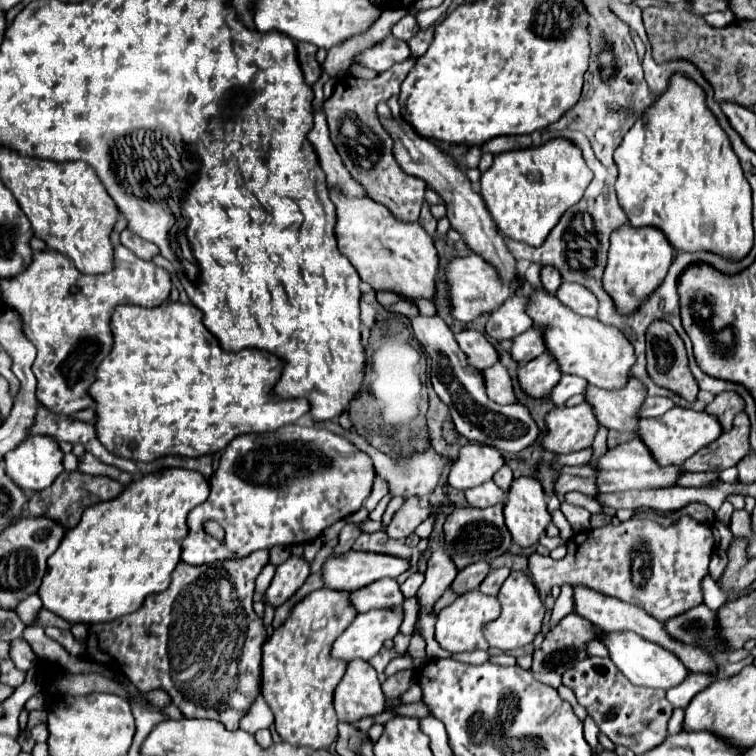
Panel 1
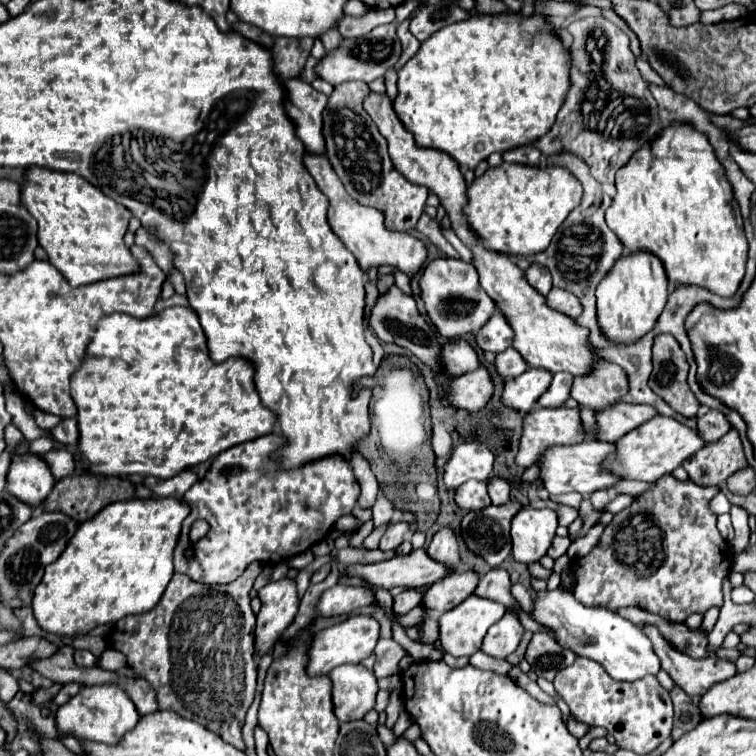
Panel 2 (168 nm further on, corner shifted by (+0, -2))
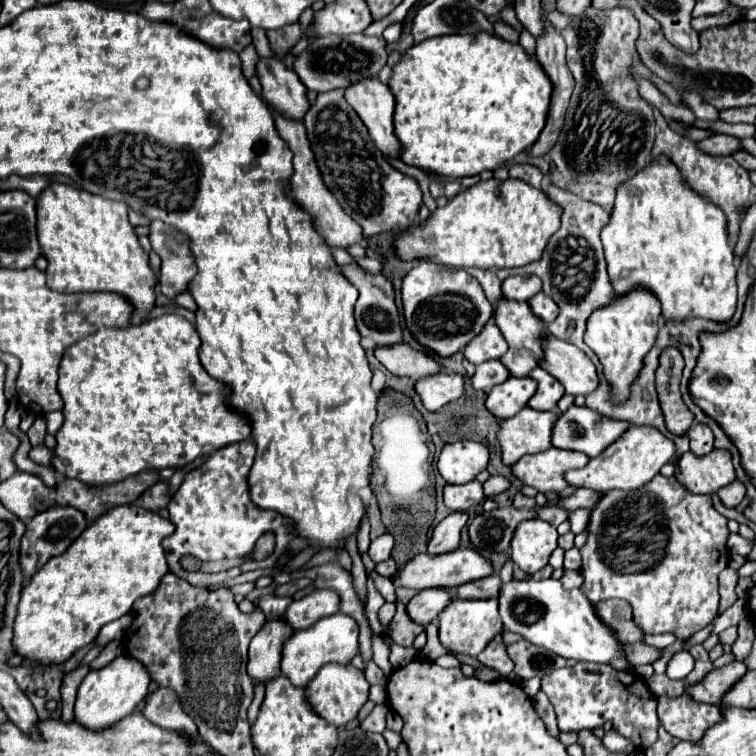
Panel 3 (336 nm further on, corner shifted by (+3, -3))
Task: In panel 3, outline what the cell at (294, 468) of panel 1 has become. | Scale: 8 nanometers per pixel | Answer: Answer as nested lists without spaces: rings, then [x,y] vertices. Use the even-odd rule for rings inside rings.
[[[252,439],[240,441],[222,447],[220,451],[214,451],[206,461],[202,461],[200,467],[186,473],[182,485],[178,487],[178,491],[172,495],[168,503],[170,521],[174,523],[176,531],[170,537],[166,537],[162,543],[168,559],[168,567],[174,575],[180,575],[188,583],[200,587],[222,583],[226,577],[232,579],[244,571],[274,567],[276,559],[282,555],[286,545],[294,539],[292,535],[288,535],[290,529],[286,519],[282,519],[278,513],[274,515],[274,511],[258,509],[250,501],[250,489],[246,477],[252,467],[254,455],[256,455],[256,445],[252,443]],[[268,531],[276,535],[276,545],[274,545],[274,553],[264,561],[246,561],[238,569],[230,569],[228,573],[212,573],[212,575],[202,571],[186,571],[180,565],[180,559],[186,555],[192,555],[198,561],[220,561],[220,559],[244,557],[254,549],[258,537]]]

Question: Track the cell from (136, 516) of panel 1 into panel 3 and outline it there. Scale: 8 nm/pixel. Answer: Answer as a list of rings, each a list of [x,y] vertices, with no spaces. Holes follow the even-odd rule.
[[[134,505],[114,507],[96,519],[84,531],[84,535],[80,535],[80,539],[68,547],[68,551],[52,557],[46,567],[42,567],[22,589],[14,619],[14,651],[30,663],[48,667],[66,663],[78,649],[90,645],[106,623],[126,615],[136,599],[152,593],[158,587],[160,579],[168,573],[162,539],[172,535],[172,531],[174,525],[170,519],[162,519],[158,513]]]

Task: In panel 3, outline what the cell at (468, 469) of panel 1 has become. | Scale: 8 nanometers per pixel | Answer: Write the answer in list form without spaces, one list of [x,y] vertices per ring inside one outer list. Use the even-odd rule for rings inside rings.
[[[456,441],[444,445],[438,457],[438,471],[446,483],[468,483],[462,479],[474,481],[480,471],[488,465],[488,449],[482,443],[474,441]]]

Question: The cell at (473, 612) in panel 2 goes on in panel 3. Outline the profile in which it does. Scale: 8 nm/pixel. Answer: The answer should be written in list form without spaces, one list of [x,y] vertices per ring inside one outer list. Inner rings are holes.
[[[454,599],[442,613],[440,613],[440,641],[454,653],[464,653],[476,657],[500,631],[502,621],[498,615],[498,599],[488,601],[464,601]]]

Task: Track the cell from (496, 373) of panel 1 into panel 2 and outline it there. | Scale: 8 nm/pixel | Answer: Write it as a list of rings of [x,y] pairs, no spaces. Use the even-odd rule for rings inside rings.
[[[485,366],[463,374],[453,380],[453,384],[447,388],[445,400],[457,408],[465,408],[469,412],[481,410],[491,400],[493,380]]]

